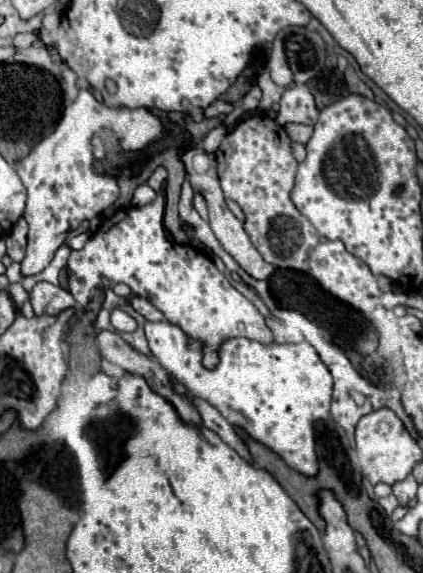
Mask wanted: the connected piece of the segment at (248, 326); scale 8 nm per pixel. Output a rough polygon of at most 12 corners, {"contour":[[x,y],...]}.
{"contour":[[165,196],[109,218],[69,256],[69,292],[125,282],[215,368],[221,340],[271,344],[210,257],[175,246]]}

